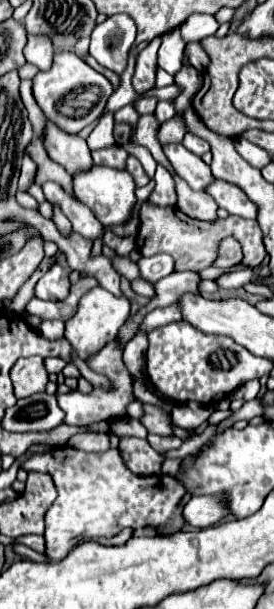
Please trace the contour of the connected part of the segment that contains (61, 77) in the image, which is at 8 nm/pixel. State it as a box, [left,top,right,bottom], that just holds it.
[33,51,113,133]

